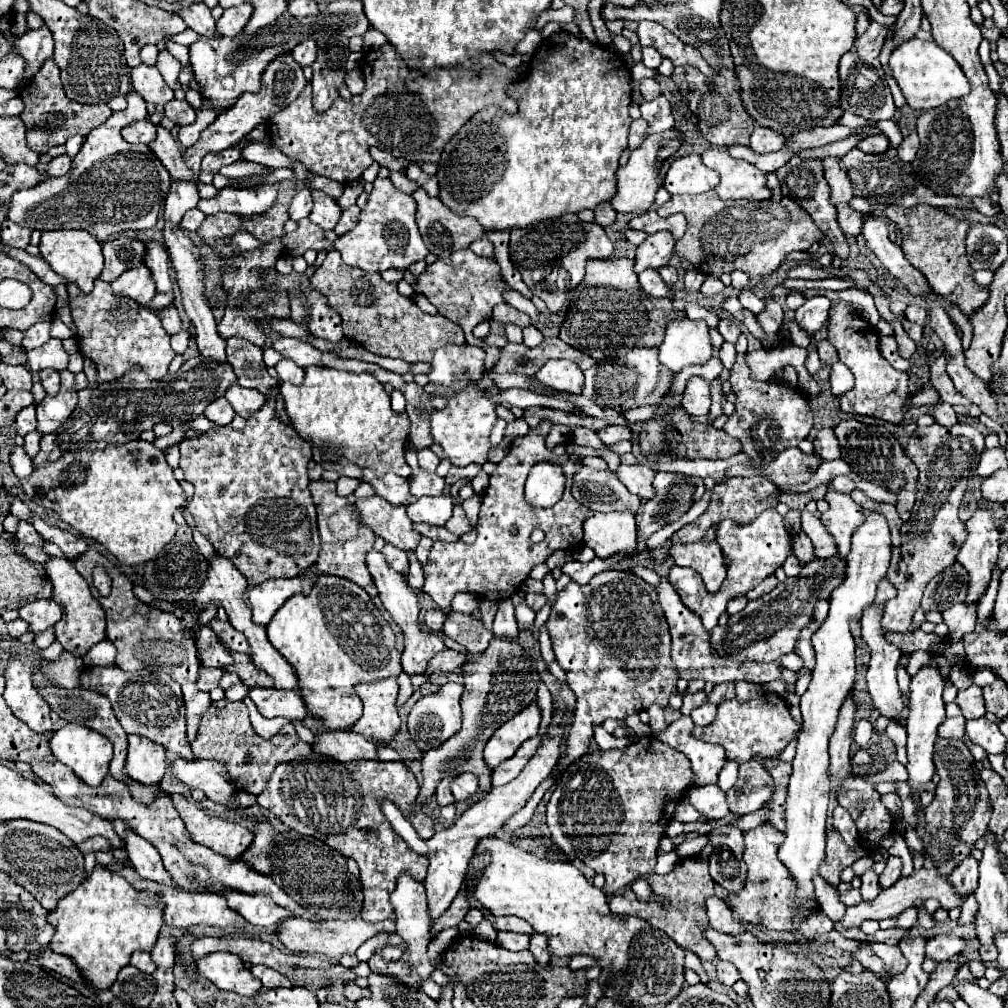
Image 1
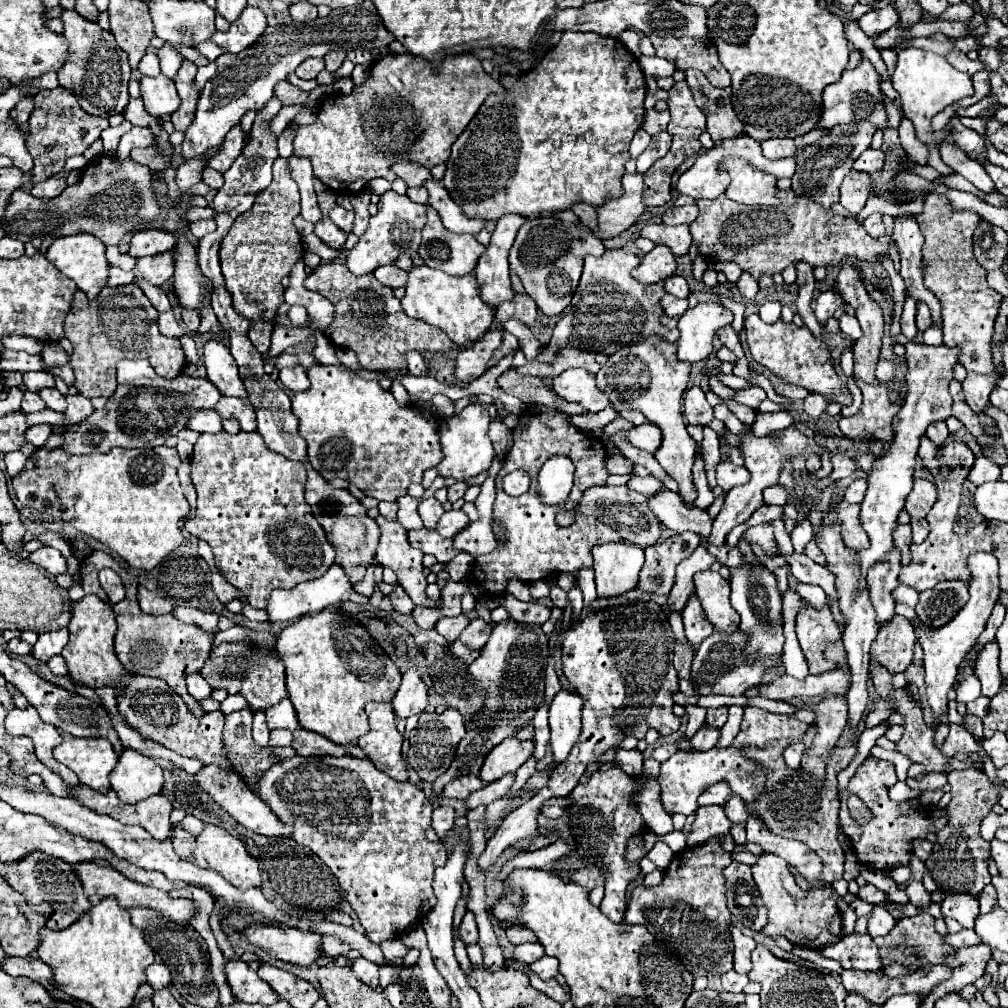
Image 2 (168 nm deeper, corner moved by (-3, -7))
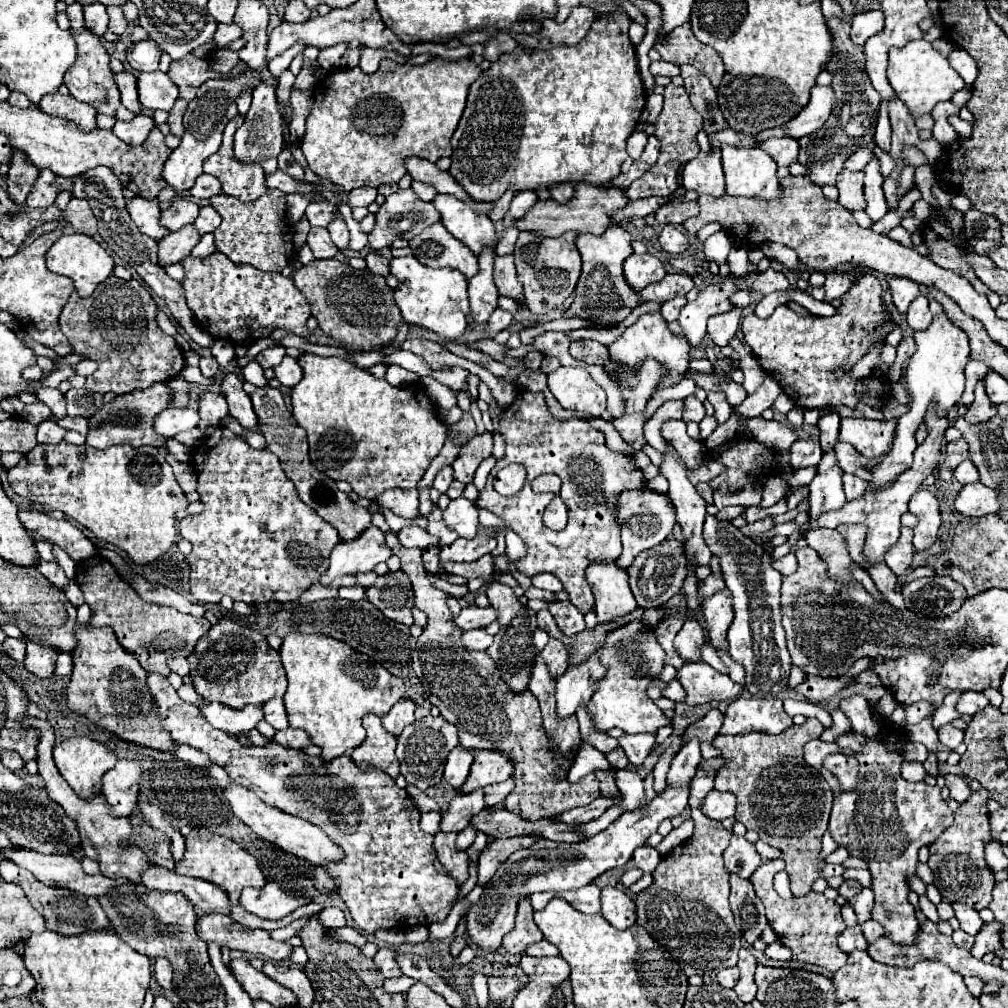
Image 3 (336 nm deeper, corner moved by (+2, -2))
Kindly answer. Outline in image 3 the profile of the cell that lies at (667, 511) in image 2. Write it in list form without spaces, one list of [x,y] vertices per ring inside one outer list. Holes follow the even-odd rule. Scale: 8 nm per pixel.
[[[715,517],[705,519],[703,537],[719,557],[725,585],[733,593],[735,619],[729,627],[729,655],[733,661],[741,663],[747,671],[745,689],[751,695],[777,695],[787,687],[787,677],[791,671],[791,657],[785,645],[785,633],[779,615],[779,589],[781,573],[771,567],[771,557],[759,545],[751,545],[737,527],[729,521],[719,521]]]

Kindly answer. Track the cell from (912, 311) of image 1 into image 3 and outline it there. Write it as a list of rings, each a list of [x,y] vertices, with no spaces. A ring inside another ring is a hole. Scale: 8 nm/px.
[[[919,295],[907,309],[907,323],[915,331],[923,331],[931,325],[931,311],[929,311],[929,301],[925,295]]]

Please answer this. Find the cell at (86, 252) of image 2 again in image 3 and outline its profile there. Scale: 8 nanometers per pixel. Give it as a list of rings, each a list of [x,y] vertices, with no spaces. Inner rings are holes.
[[[71,233],[71,235],[63,235],[59,241],[53,243],[53,247],[49,249],[49,253],[45,255],[47,261],[47,269],[59,275],[67,275],[69,279],[73,279],[73,285],[79,293],[79,297],[89,297],[93,293],[93,289],[103,283],[111,271],[113,271],[113,257],[89,235],[83,233]]]

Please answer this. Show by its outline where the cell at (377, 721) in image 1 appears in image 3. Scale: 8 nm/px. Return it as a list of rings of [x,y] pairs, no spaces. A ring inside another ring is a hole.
[[[363,717],[363,727],[367,731],[367,739],[359,749],[351,753],[351,759],[363,769],[383,769],[395,779],[399,775],[399,761],[395,757],[397,739],[383,729],[381,717]]]

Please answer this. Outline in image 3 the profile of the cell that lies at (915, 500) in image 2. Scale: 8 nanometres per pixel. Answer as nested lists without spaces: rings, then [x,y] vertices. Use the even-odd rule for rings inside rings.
[[[919,489],[909,501],[909,511],[919,519],[915,525],[913,545],[917,551],[927,551],[937,541],[941,527],[937,497],[929,489]]]

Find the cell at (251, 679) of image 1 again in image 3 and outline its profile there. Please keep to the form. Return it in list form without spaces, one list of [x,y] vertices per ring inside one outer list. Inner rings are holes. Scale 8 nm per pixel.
[[[221,617],[215,625],[211,625],[211,629],[197,641],[195,651],[187,657],[187,661],[195,691],[203,699],[217,701],[231,709],[263,705],[273,697],[283,697],[287,689],[279,651],[273,651],[261,633],[241,627],[227,617]]]

